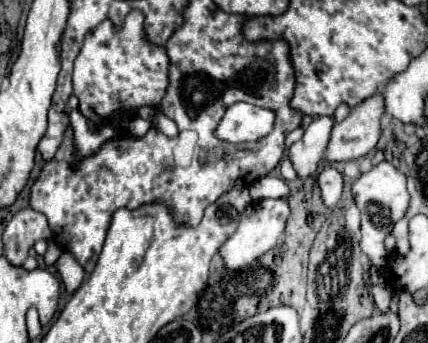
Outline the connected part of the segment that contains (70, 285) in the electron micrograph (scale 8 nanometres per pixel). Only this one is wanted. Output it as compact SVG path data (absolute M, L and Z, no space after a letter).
M62 252L62 256L60 256L60 260L58 260L56 266L58 266L58 272L62 274L66 294L68 294L68 296L74 294L74 292L80 288L82 280L84 280L84 270L82 270L82 266L80 266L80 264L72 258L72 254L68 254L68 252Z

